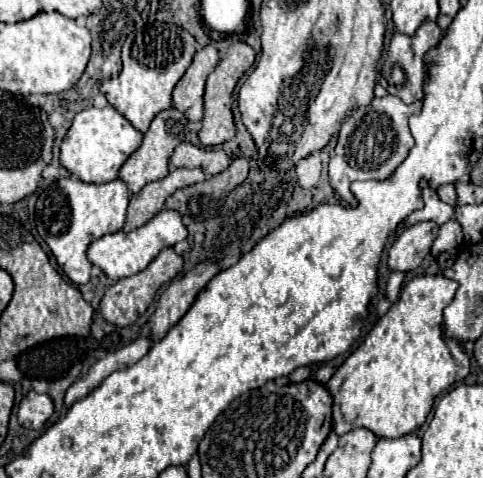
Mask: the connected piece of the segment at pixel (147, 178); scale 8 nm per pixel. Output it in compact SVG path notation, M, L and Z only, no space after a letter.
M174 107L158 113L154 117L154 121L150 123L150 129L144 135L142 145L128 157L128 161L120 167L120 179L126 183L126 187L132 193L138 193L146 183L156 181L156 179L164 179L164 175L168 175L168 159L172 155L172 151L176 149L176 145L180 145L184 141L184 129L186 129L188 119Z

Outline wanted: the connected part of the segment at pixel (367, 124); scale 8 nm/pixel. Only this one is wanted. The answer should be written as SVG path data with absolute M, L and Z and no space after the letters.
M386 95L382 99L374 99L368 107L356 109L350 119L342 125L338 145L334 149L334 157L328 165L330 185L342 197L344 203L354 205L356 199L350 191L352 181L358 179L386 179L394 173L394 169L404 161L412 147L412 135L408 129L408 117L420 113L422 101L406 105L402 99L394 95Z

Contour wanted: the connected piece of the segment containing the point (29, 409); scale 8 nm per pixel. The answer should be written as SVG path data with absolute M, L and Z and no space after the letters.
M30 391L18 409L18 421L26 429L42 429L48 417L54 413L52 399L48 395L40 395L36 391Z

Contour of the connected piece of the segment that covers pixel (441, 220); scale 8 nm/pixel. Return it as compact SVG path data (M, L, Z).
M426 183L422 185L422 189L424 189L424 191L422 191L424 207L422 207L422 211L414 211L414 213L404 221L406 227L408 227L408 225L414 225L414 223L420 223L420 221L436 221L438 225L444 225L446 221L450 221L450 219L456 217L456 215L454 215L454 207L442 203L442 201L438 199L438 195L436 195L432 189L428 189Z

